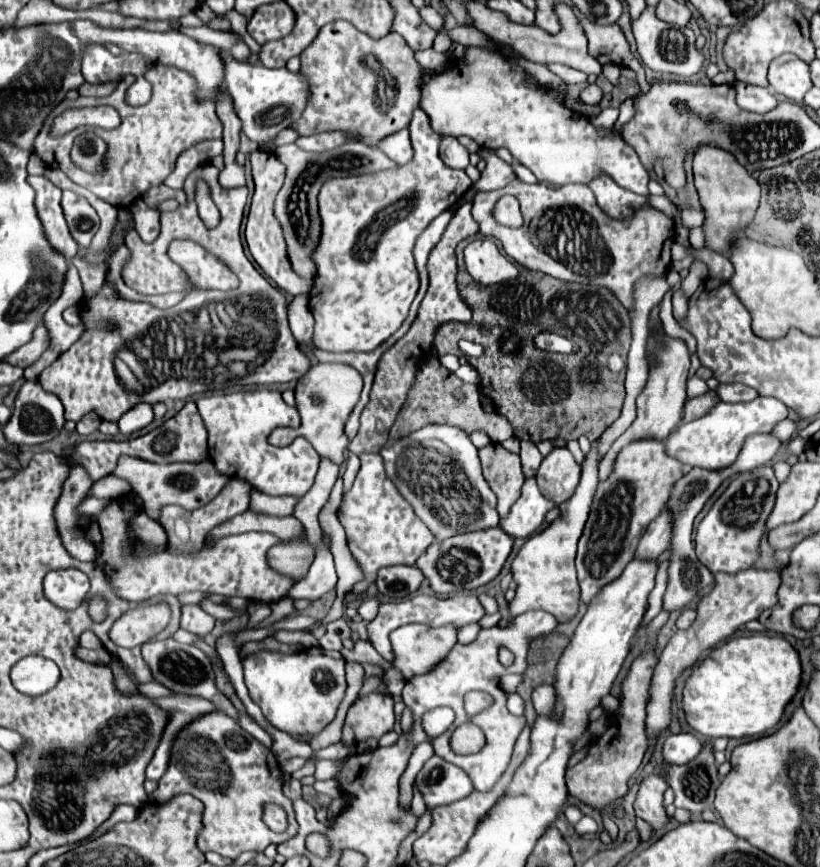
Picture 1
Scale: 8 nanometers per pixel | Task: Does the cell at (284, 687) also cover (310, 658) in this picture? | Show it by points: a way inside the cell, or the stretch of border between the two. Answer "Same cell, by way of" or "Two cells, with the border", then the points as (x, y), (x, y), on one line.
Same cell, by way of (300, 673)

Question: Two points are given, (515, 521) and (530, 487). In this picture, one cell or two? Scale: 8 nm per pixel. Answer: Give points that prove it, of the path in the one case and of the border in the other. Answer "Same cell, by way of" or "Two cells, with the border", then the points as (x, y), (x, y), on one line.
Same cell, by way of (515, 519)

